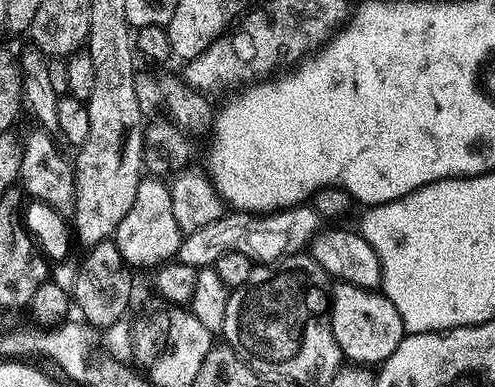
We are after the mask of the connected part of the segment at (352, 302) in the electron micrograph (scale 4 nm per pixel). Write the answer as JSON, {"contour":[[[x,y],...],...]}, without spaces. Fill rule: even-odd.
{"contour":[[[340,282],[331,288],[329,327],[333,329],[333,343],[342,357],[357,366],[379,366],[388,356],[395,354],[395,346],[399,346],[407,334],[399,310],[391,306],[384,292]]]}

